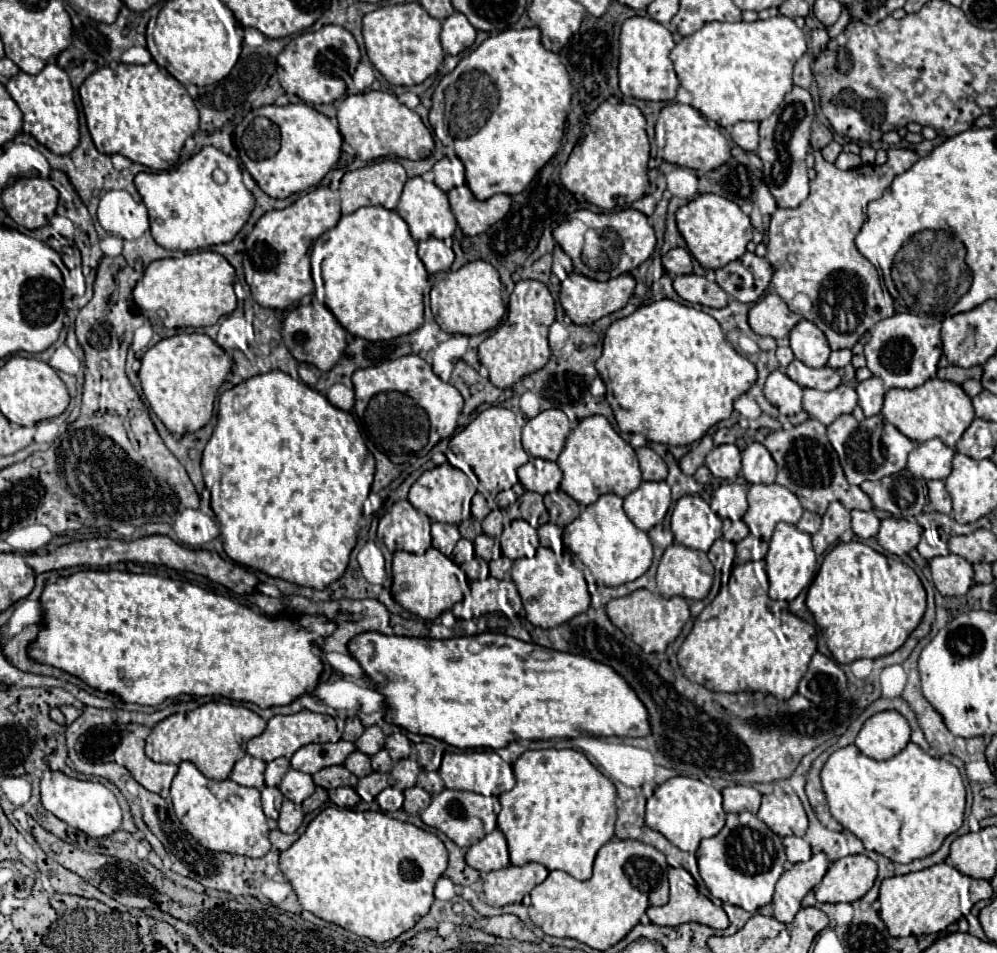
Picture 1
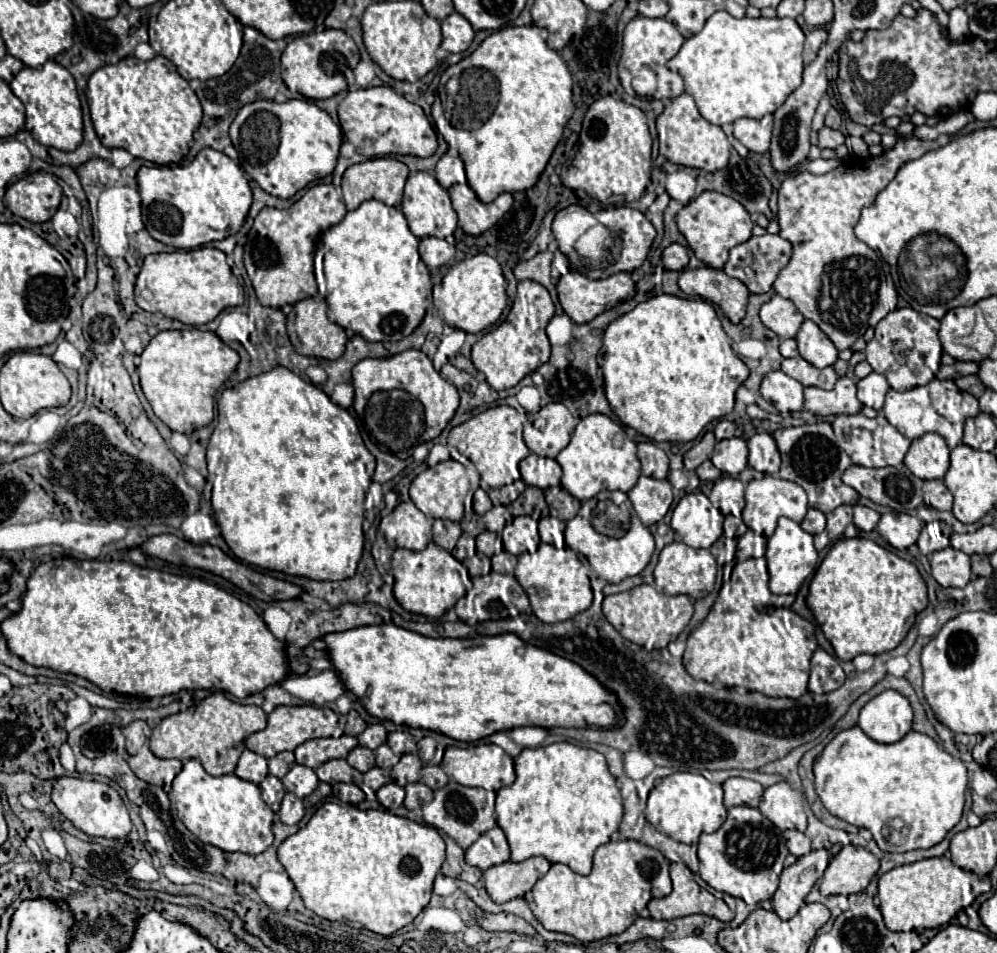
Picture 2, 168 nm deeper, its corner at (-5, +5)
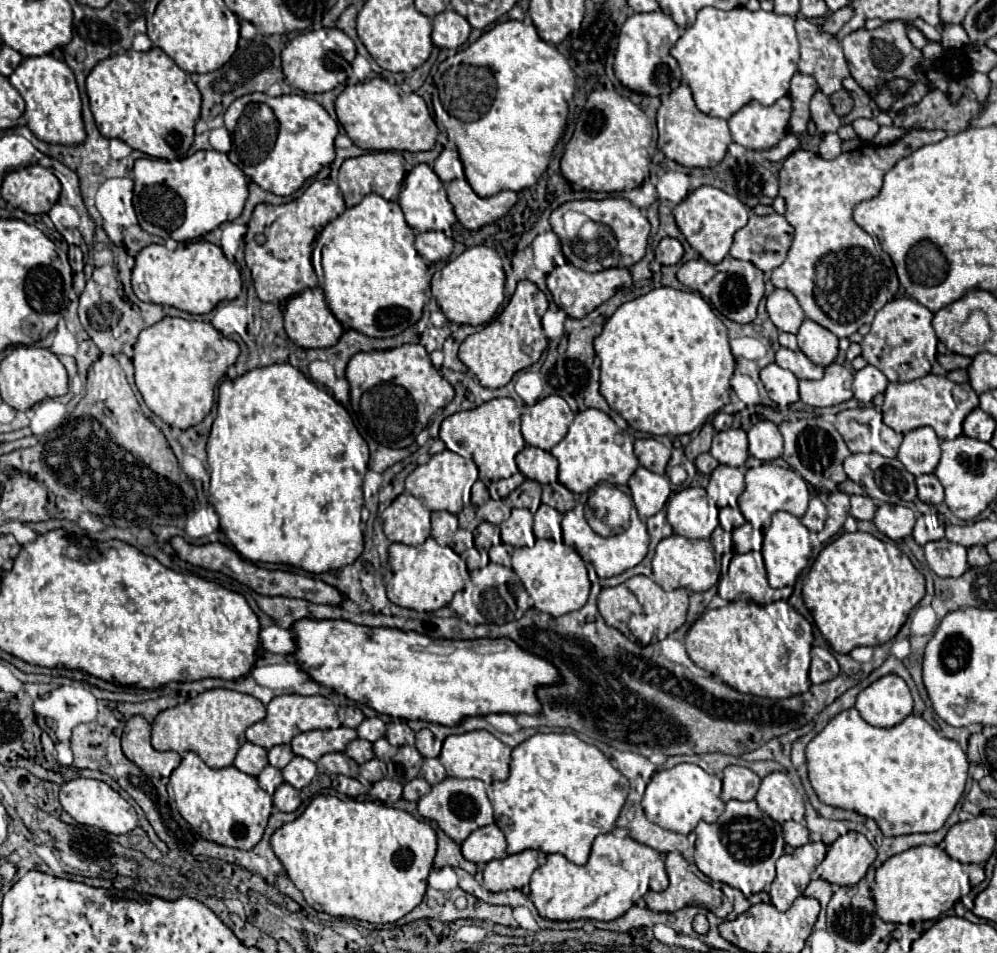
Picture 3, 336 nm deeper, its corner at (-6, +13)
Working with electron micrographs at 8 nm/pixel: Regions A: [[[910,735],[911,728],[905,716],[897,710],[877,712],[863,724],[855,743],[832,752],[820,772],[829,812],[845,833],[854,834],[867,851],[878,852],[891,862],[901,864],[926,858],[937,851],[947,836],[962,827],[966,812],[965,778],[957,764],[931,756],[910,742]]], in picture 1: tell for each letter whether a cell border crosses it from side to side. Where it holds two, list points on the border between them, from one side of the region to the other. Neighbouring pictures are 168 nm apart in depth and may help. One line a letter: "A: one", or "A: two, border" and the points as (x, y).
A: two, border (909, 742), (891, 757), (880, 760), (867, 755), (853, 743)

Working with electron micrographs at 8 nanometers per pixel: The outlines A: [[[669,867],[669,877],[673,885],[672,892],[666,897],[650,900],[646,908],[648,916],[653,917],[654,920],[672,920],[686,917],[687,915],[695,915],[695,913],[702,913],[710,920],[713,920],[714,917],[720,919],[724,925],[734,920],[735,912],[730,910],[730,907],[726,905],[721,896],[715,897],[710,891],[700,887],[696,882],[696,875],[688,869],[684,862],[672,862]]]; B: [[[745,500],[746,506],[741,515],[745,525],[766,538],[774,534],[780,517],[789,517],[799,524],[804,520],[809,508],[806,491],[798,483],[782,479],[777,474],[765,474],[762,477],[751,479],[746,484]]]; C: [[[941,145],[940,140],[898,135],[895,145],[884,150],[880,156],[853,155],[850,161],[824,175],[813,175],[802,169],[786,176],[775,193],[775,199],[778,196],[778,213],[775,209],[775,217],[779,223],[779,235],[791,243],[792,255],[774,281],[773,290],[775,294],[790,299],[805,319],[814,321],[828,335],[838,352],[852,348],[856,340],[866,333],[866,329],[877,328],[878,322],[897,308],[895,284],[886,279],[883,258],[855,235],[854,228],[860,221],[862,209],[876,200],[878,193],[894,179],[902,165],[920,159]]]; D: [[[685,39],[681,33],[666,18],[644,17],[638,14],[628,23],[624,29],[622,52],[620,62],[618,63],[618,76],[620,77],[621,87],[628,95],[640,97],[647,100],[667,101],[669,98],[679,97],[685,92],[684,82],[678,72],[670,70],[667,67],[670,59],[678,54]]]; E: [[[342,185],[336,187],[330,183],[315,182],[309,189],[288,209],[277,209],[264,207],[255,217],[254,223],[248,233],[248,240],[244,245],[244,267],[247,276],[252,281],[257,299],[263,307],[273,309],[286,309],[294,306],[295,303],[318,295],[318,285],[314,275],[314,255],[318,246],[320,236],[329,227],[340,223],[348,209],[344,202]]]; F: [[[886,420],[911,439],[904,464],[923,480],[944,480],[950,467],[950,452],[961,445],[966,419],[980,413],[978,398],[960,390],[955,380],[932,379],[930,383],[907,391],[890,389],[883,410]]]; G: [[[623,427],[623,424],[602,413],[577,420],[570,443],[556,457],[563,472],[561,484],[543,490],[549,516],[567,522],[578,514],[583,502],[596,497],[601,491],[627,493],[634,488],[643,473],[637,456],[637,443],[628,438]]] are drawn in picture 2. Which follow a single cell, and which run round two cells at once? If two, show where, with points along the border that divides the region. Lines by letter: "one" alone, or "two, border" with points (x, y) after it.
A: one
B: one
C: one
D: one
E: one
F: two, border (911, 440), (926, 432), (937, 432), (945, 440), (950, 450)
G: two, border (559, 485), (571, 494), (582, 502)

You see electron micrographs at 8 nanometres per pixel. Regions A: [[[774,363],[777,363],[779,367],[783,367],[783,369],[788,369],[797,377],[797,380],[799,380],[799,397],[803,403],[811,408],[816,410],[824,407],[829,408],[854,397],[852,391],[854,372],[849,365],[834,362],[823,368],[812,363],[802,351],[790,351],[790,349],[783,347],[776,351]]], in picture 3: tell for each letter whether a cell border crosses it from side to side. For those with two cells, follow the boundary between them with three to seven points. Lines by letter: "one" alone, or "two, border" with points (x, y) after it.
A: two, border (824, 368), (822, 375), (817, 379), (799, 380)

